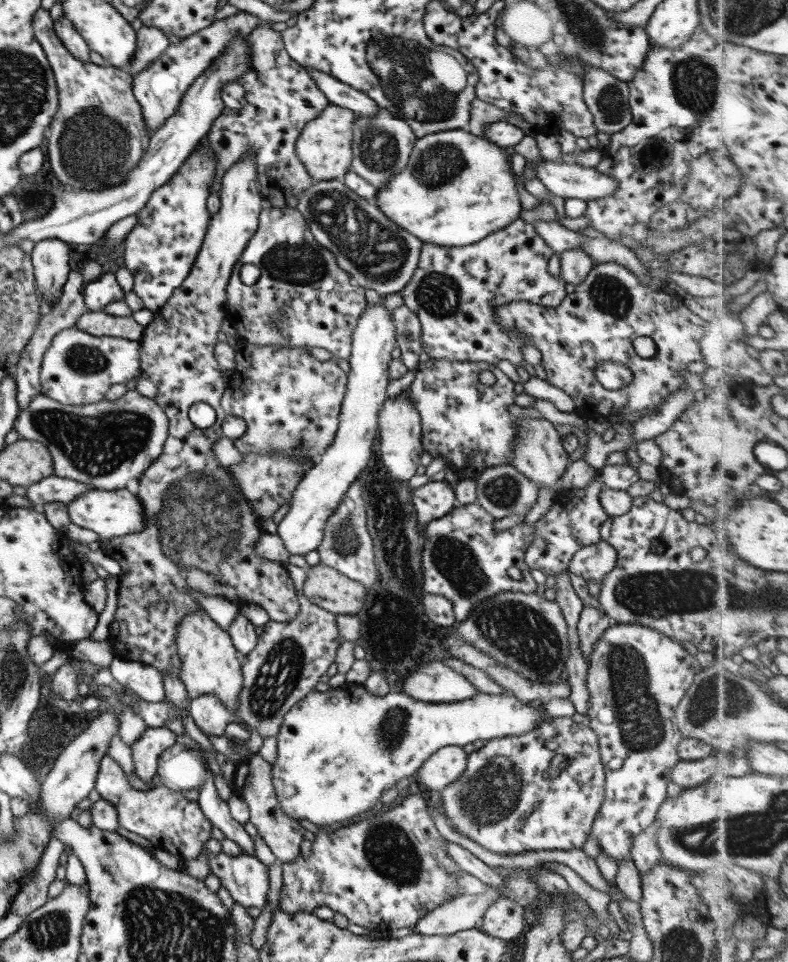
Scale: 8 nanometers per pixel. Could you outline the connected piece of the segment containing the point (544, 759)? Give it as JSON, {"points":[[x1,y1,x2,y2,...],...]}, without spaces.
{"points":[[562,717,546,719,538,723,532,731,520,735,510,735,498,737,497,739,487,740,481,743,478,750,473,751,467,758,467,766,462,776,452,784,437,792,440,796,441,806,449,820,449,825,454,830,476,844,484,846,488,850,501,854,522,854,530,851,557,851,582,849,584,844,589,840,592,823,600,811,602,801,605,797,605,768,602,765,599,753,599,738,587,723,576,723,572,717]]}

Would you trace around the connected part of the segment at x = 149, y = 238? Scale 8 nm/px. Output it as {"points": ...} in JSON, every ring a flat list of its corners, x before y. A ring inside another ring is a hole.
{"points":[[205,138,184,160,178,172,152,192,146,207,136,215,134,229,128,232,122,246,122,263,134,276,134,294,143,300,144,308,153,312,164,306,190,274,210,226,207,198,214,179,216,158,205,152,207,147,203,142]]}

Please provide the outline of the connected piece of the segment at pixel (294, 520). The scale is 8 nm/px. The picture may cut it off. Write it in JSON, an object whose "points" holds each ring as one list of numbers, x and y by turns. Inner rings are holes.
{"points":[[380,296,380,303,372,307,366,306,358,318,352,333,350,359,347,360,350,373,344,401,338,413,338,430,326,452,314,460,314,465,304,473,293,492,288,513,277,524,278,536,284,541,290,556,305,556,318,549,324,538,326,520,334,513,348,487,372,458,372,444,379,429,378,414,387,398,386,388,390,382,388,368,392,360,391,353,397,346,396,326,392,322,392,314,383,304,385,299,386,296]]}

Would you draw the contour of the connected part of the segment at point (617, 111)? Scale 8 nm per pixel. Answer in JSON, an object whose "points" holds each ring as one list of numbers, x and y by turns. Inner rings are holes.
{"points":[[602,68,587,70,583,98,598,132,616,134,632,121,628,81,619,80]]}

